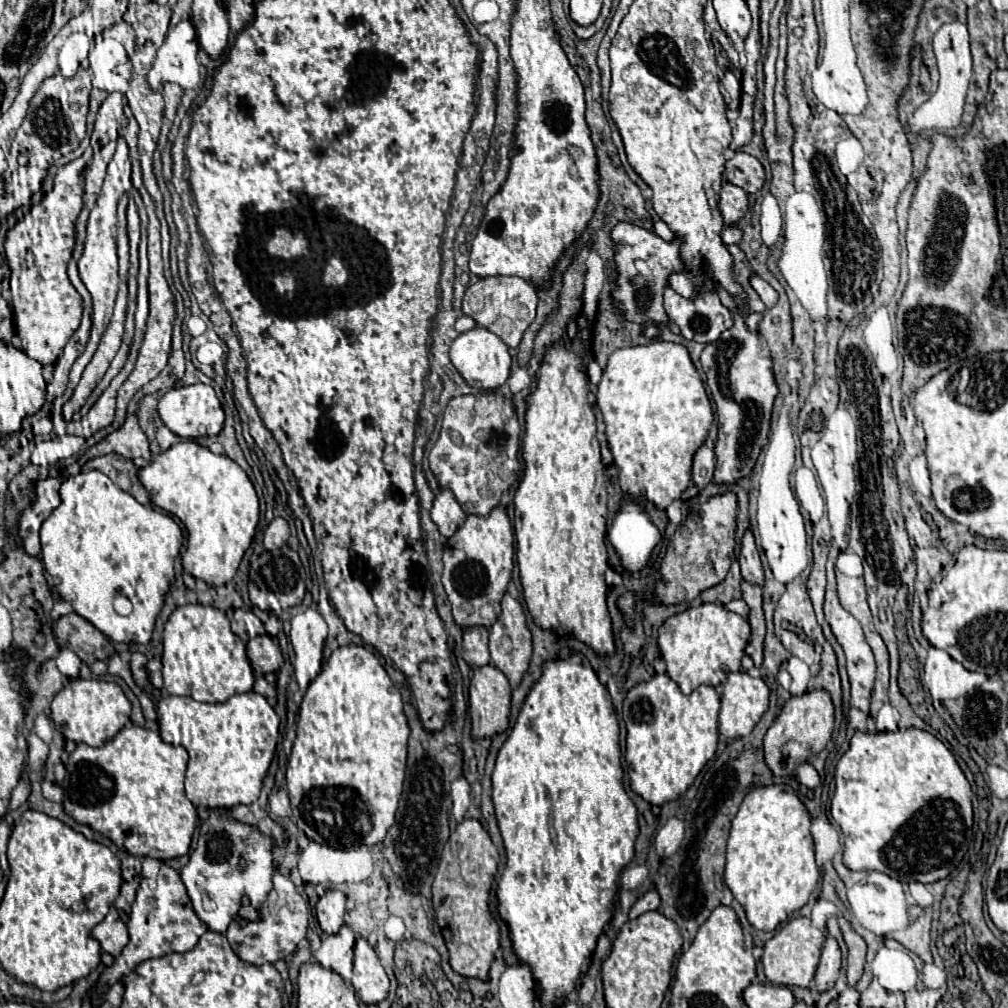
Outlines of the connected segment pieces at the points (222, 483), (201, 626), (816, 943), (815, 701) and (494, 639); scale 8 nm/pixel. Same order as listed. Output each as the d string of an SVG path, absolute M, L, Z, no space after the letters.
M182 441L172 445L170 449L158 453L146 467L138 469L138 479L146 487L150 499L160 509L176 515L188 529L188 547L182 557L184 571L194 575L196 579L204 579L208 585L224 585L234 575L242 561L242 555L252 543L258 517L260 517L260 503L254 491L252 481L248 479L246 471L234 463L226 455L216 455L208 447L198 445L196 441Z
M182 605L166 621L164 627L162 673L164 689L170 695L190 693L196 701L226 701L232 695L246 693L254 685L254 673L246 657L246 645L230 631L226 613L210 605Z
M798 917L788 921L770 941L764 945L764 955L762 955L762 965L766 979L772 985L796 985L796 987L808 987L810 981L814 979L818 961L820 961L820 951L824 943L824 933L812 925L808 917Z
M826 691L804 693L800 697L792 697L774 723L770 725L768 733L764 735L764 759L768 769L774 777L792 777L794 769L806 763L812 755L820 753L832 737L834 729L834 707L830 695Z
M504 593L502 597L502 615L496 619L496 623L490 627L490 655L492 663L504 671L504 675L510 679L510 685L516 687L528 669L530 657L532 657L532 635L526 627L526 615L518 599L514 599L510 593Z

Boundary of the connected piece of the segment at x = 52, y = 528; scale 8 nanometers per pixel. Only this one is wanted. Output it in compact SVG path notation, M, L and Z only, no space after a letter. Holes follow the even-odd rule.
M86 471L66 479L62 483L60 497L60 507L52 511L40 529L42 561L46 573L54 579L54 589L74 607L80 617L90 621L108 639L128 645L146 645L152 639L154 621L164 605L164 597L175 580L174 562L184 541L182 529L171 515L140 505L130 493L120 491L100 471ZM122 593L134 607L128 617L122 617L114 611L114 599Z

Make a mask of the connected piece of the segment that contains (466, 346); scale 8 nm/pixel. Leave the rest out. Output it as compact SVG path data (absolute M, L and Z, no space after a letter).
M476 325L474 329L454 339L454 343L450 345L450 361L458 369L458 373L476 389L496 389L504 385L510 375L510 365L512 365L508 347L502 343L498 335L494 335L490 329L482 325Z

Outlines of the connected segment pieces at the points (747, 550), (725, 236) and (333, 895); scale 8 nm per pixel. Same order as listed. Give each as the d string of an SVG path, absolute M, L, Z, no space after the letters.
M746 531L744 539L742 539L742 551L740 551L740 571L742 571L742 579L754 585L762 585L764 583L764 571L762 571L762 563L754 545L754 535L752 531Z
M736 225L726 227L724 233L722 233L722 241L724 241L726 245L730 245L730 243L740 243L740 239L742 239L742 231L740 231Z
M328 889L316 903L316 919L324 933L338 933L344 925L346 895L336 889Z

